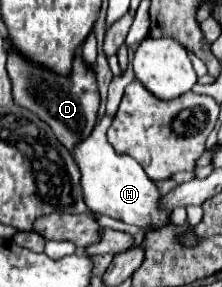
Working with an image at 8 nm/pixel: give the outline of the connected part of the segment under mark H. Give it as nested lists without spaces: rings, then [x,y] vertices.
[[[105,115],[102,121],[94,127],[92,135],[82,141],[74,149],[74,159],[82,173],[82,189],[84,189],[84,201],[92,211],[104,213],[112,219],[120,219],[128,225],[136,227],[152,227],[162,229],[166,225],[172,225],[170,211],[160,207],[162,195],[156,189],[156,183],[148,179],[144,169],[132,159],[132,157],[120,157],[112,145],[106,141],[106,129],[112,123],[112,117]]]

